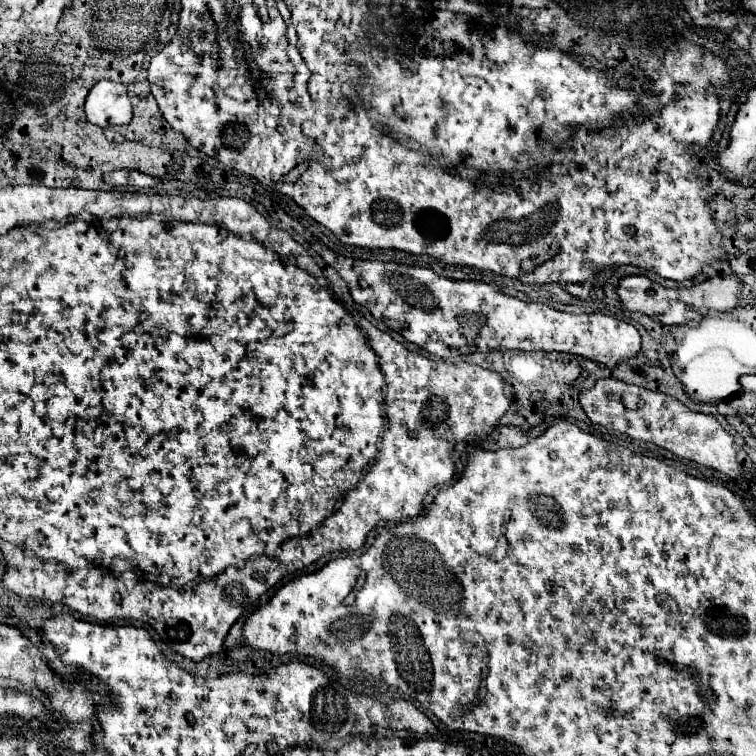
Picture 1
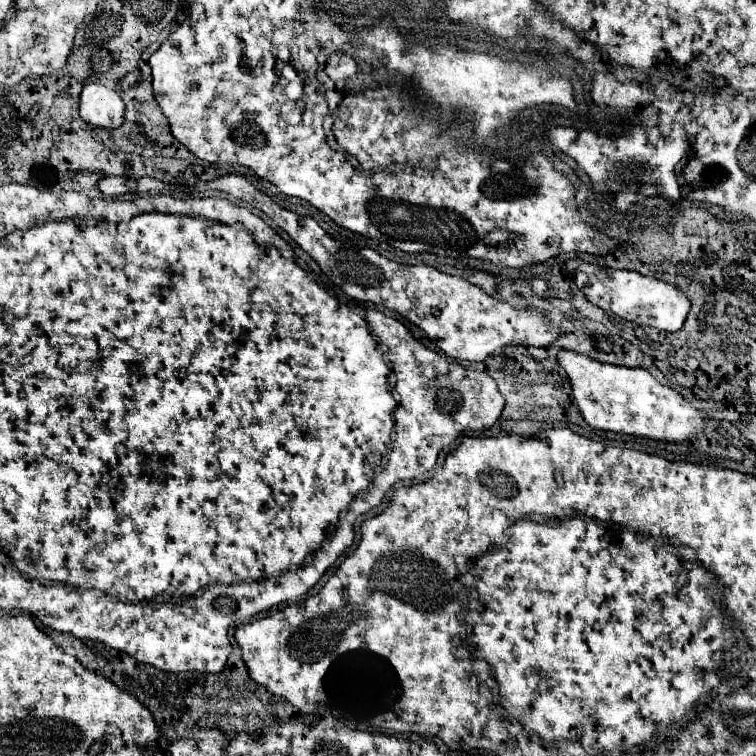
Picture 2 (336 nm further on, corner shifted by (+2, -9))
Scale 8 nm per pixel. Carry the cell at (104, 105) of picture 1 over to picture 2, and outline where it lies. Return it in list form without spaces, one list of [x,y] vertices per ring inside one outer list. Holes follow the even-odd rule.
[[[98,83],[84,85],[80,93],[80,117],[100,129],[116,129],[124,123],[124,101],[122,97]]]

